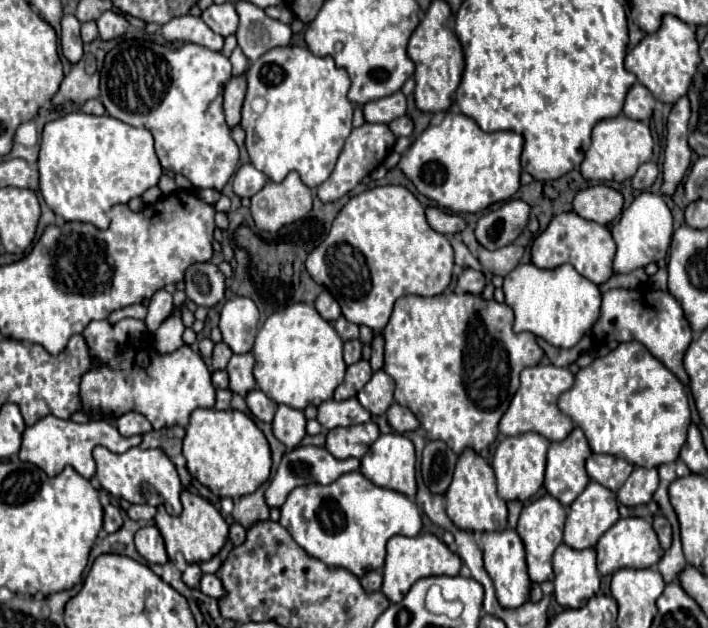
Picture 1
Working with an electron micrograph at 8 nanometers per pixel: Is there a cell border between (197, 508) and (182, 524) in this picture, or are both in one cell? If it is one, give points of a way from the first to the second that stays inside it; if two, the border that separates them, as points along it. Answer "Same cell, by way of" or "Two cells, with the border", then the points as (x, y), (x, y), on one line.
Same cell, by way of (191, 516)

